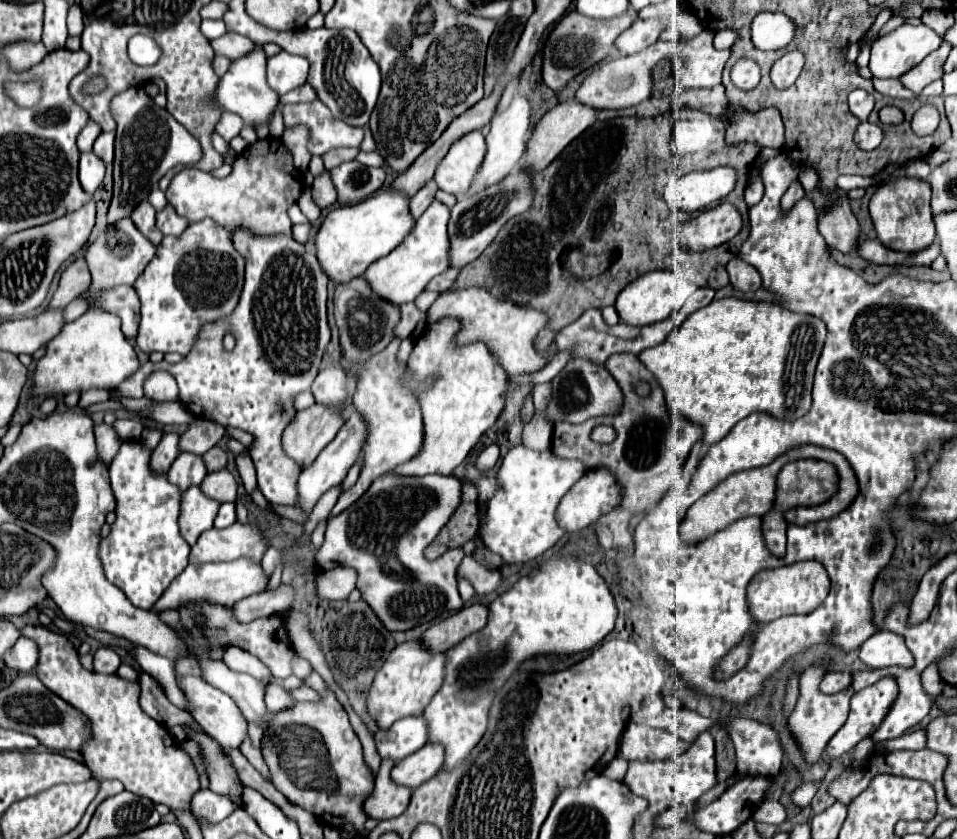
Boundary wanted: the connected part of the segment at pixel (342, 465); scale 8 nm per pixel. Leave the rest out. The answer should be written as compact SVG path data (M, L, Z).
M356 410L350 414L350 418L346 420L346 424L342 426L342 430L336 434L336 438L318 454L318 458L312 462L312 466L304 468L300 478L298 478L298 506L304 512L310 512L314 508L314 504L318 502L318 498L332 486L342 484L342 480L346 478L346 472L350 470L350 466L358 460L362 446L366 442L366 418L362 418Z

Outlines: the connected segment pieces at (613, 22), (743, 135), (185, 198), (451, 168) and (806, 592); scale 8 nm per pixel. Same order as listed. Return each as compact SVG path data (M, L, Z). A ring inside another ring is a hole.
M578 12L566 14L556 24L556 28L550 32L548 42L544 44L544 66L542 66L544 84L548 88L552 88L554 92L560 92L582 70L592 68L600 60L610 56L614 40L618 38L618 34L622 34L630 26L632 18L634 18L634 12L628 12L622 18L610 18L610 20L604 20L604 22L602 20L594 20L594 18L586 18L586 16L578 14Z
M764 108L754 112L746 110L736 116L726 132L726 144L734 146L740 142L754 142L770 148L782 148L784 144L784 124L776 108Z
M266 138L238 154L232 166L232 174L222 180L198 168L184 168L170 182L166 198L178 216L186 218L188 222L212 218L230 234L234 234L238 228L244 228L254 236L292 236L292 220L288 218L286 210L294 200L300 198L300 192L302 182L296 178L296 170L286 146L282 140Z
M476 130L460 138L448 150L434 174L440 190L454 196L466 196L474 182L474 174L478 174L478 166L482 166L482 156L486 156L482 132Z
M796 562L790 566L774 568L774 570L762 570L758 572L748 586L748 606L750 616L756 624L762 626L762 622L772 622L774 618L786 616L786 614L808 614L810 610L816 610L818 604L822 604L830 590L830 578L822 564L818 562Z

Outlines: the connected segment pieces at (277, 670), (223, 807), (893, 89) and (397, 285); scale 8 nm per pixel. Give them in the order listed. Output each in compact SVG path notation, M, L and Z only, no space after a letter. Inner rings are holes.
M202 600L202 602L182 604L180 608L160 612L158 616L164 624L168 624L182 638L182 642L186 644L186 650L188 650L188 656L182 656L174 662L174 672L178 678L184 678L184 676L202 678L200 660L222 660L226 646L238 646L238 648L254 654L272 670L272 674L276 678L292 676L292 660L298 656L298 650L294 648L294 644L290 640L286 620L278 614L242 624L242 622L234 622L234 610L230 610L230 606L210 604L210 602Z
M202 790L194 798L196 798L196 804L192 804L194 814L210 822L220 822L220 818L228 818L238 808L236 800L230 800L228 796L216 794L212 790Z
M874 78L874 88L884 94L884 96L892 96L892 98L914 98L912 90L904 88L898 80L878 80Z
M434 200L428 210L416 220L416 226L412 232L406 236L406 240L394 248L388 256L376 260L366 272L366 280L370 282L372 290L394 302L394 304L406 304L414 302L416 296L426 288L426 284L446 272L450 268L450 240L448 240L448 220L450 220L450 210Z

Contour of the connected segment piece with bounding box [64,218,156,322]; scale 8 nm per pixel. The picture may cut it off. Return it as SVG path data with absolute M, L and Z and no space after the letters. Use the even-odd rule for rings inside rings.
M124 218L118 224L108 226L104 230L104 234L86 252L86 262L92 272L92 288L90 288L90 292L86 292L84 296L78 296L76 300L72 300L66 306L66 312L64 312L66 320L72 322L80 314L84 314L90 306L94 292L110 290L110 286L120 286L120 284L132 286L136 282L136 278L142 274L142 270L148 266L148 262L154 258L154 254L156 254L156 246L148 238L142 238L142 234L138 232L138 228L132 224L130 218Z

